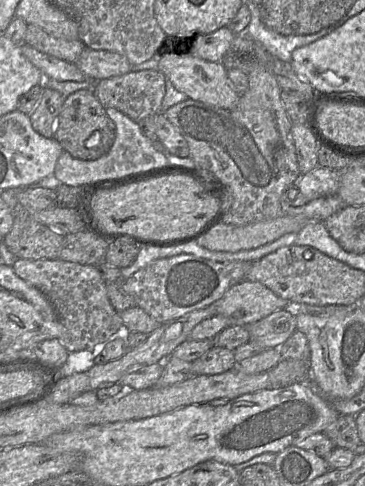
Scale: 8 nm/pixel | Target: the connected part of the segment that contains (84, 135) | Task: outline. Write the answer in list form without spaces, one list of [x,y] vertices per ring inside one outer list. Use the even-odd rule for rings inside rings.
[[[92,89],[78,90],[65,98],[55,125],[55,135],[63,150],[81,160],[96,160],[107,154],[116,136],[116,126]]]

